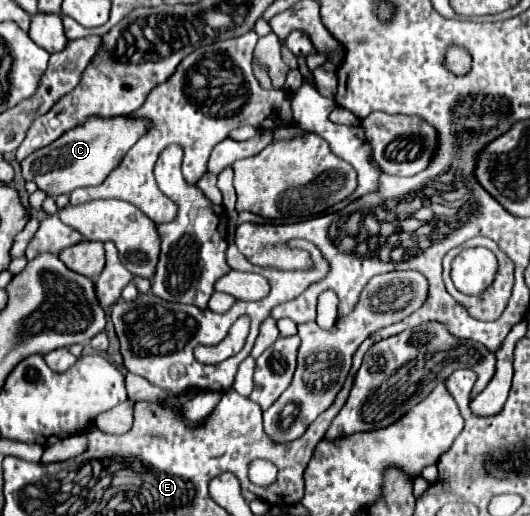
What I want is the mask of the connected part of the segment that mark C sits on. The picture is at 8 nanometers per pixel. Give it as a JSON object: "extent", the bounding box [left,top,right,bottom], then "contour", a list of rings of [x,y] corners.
{"extent":[20,116,146,196],"contour":[[[126,116],[118,118],[88,118],[86,124],[68,130],[52,142],[50,146],[32,152],[20,162],[24,180],[36,182],[36,186],[50,196],[70,194],[74,188],[98,186],[104,178],[122,162],[124,154],[136,144],[136,140],[146,132],[146,120],[128,120]]]}

